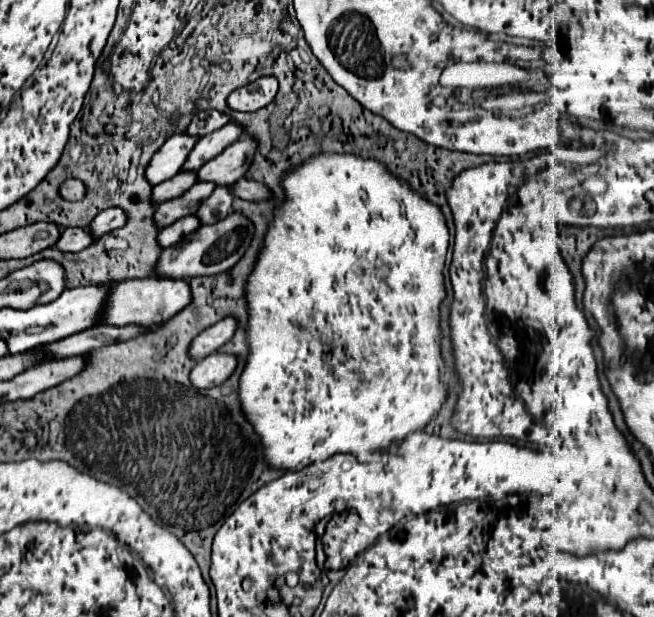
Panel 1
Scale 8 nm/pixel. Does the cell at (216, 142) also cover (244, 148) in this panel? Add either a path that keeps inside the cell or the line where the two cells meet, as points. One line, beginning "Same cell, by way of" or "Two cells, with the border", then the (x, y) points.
Two cells, with the border (196, 172), (206, 162), (216, 158), (218, 154), (221, 154), (230, 144), (239, 140), (243, 135)

